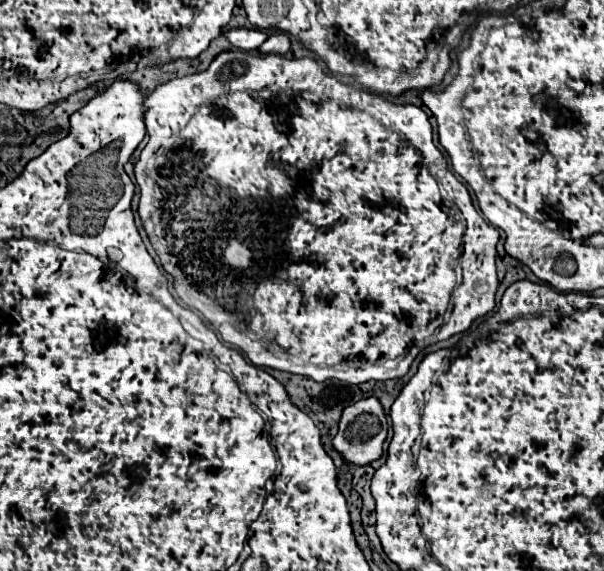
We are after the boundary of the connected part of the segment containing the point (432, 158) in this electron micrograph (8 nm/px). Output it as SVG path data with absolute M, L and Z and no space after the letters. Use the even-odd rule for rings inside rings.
M221 52L221 54L209 64L207 70L189 74L189 76L183 76L183 78L173 78L173 80L169 80L169 82L165 82L165 84L159 84L159 86L147 96L147 100L145 100L145 106L147 106L147 112L145 112L145 126L147 126L149 142L147 142L147 146L141 150L139 160L135 162L135 180L137 180L137 186L139 186L139 190L141 190L141 198L139 198L137 212L139 212L139 218L141 218L141 222L143 222L143 228L145 228L147 236L149 236L149 240L151 240L151 244L153 244L153 250L157 252L157 256L159 256L159 260L161 260L163 270L165 270L167 274L171 274L173 280L175 280L173 286L175 286L175 292L179 294L179 298L181 298L189 308L201 312L203 318L221 334L223 342L227 342L227 344L231 344L233 348L241 350L255 366L259 366L259 368L283 370L283 372L291 372L291 374L301 374L301 376L307 376L307 378L311 378L311 380L315 380L315 382L325 382L325 380L333 380L333 378L335 378L335 380L343 380L343 382L349 382L349 384L363 384L363 382L369 382L369 380L401 378L401 376L407 374L411 362L415 360L413 356L417 356L417 352L409 352L409 350L413 350L413 348L425 344L427 338L431 338L431 344L433 344L433 342L447 340L447 338L451 338L453 334L465 332L465 330L471 326L471 322L473 322L475 318L481 318L481 316L489 314L489 312L495 308L495 292L497 292L497 286L499 286L497 270L495 270L495 258L497 258L495 246L497 246L497 242L499 242L499 232L497 232L491 224L487 224L487 222L477 214L477 210L473 208L469 190L463 186L461 180L455 178L453 172L449 172L449 166L447 166L445 156L443 156L443 154L437 150L437 146L433 144L431 124L429 124L429 120L427 120L427 114L425 114L421 108L417 108L417 106L413 106L413 104L395 104L395 102L389 102L389 100L383 98L385 94L373 94L372 91L362 85L361 87L366 90L357 90L357 88L349 86L350 77L353 78L352 76L342 74L337 74L337 76L335 76L336 74L334 73L326 74L325 70L321 68L321 64L325 64L325 62L313 52L311 52L310 56L307 56L307 58L285 58L285 56L279 56L279 54ZM233 240L239 240L239 244L243 244L247 250L251 250L251 264L249 264L247 268L233 268L233 266L229 266L229 264L225 262L225 258L223 258L223 246L225 246L225 244L231 244ZM457 266L461 266L461 270L463 270L463 282L457 286L457 294L451 296L451 294L453 294L453 288L455 288L455 284L457 284L457 274L455 274ZM269 276L271 276L271 292L261 292L261 290L265 290L263 282L265 282ZM449 302L455 302L455 306L451 308L451 318L447 318L447 322L445 322L445 312L447 312L447 308L449 308ZM247 322L259 322L259 326L263 326L263 330L251 330L251 326L247 326Z

